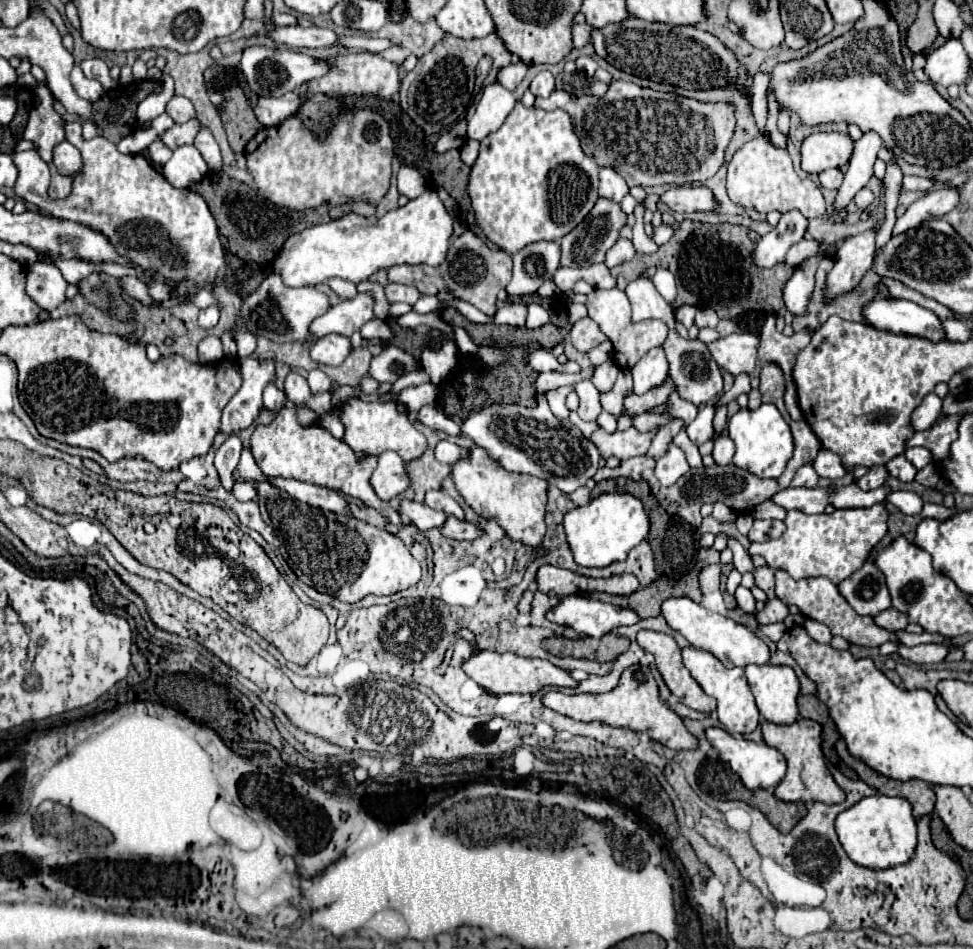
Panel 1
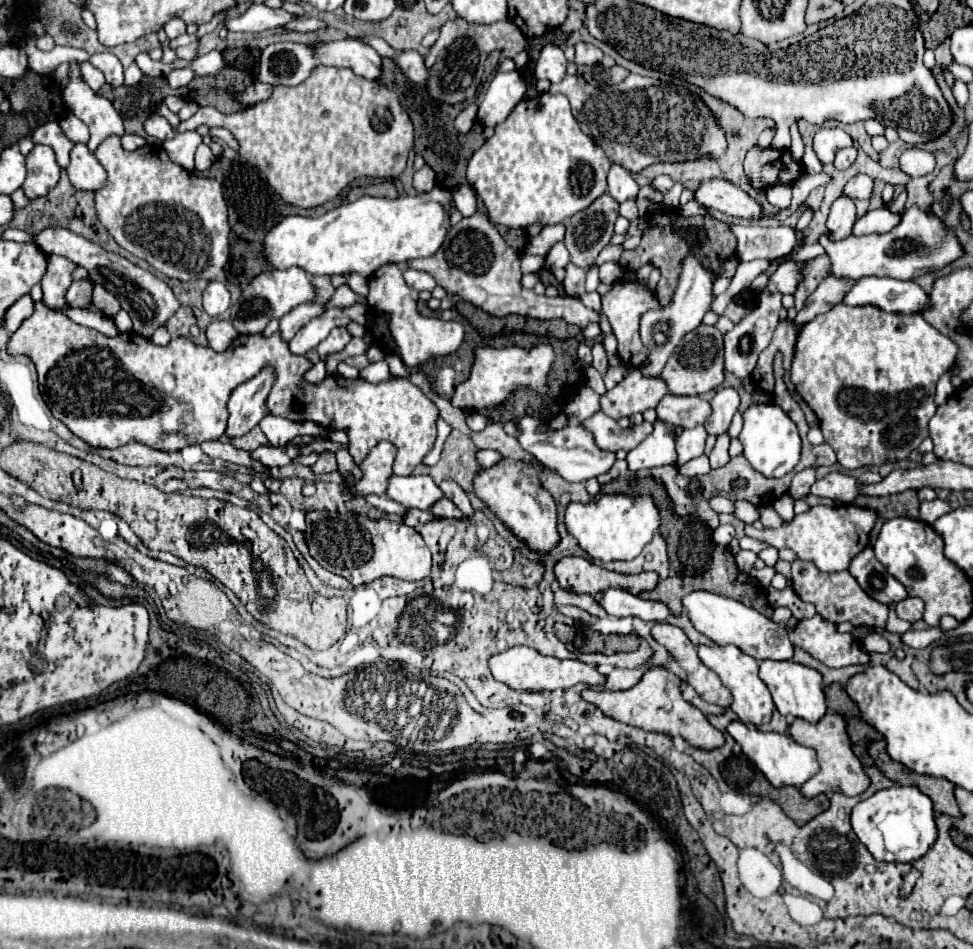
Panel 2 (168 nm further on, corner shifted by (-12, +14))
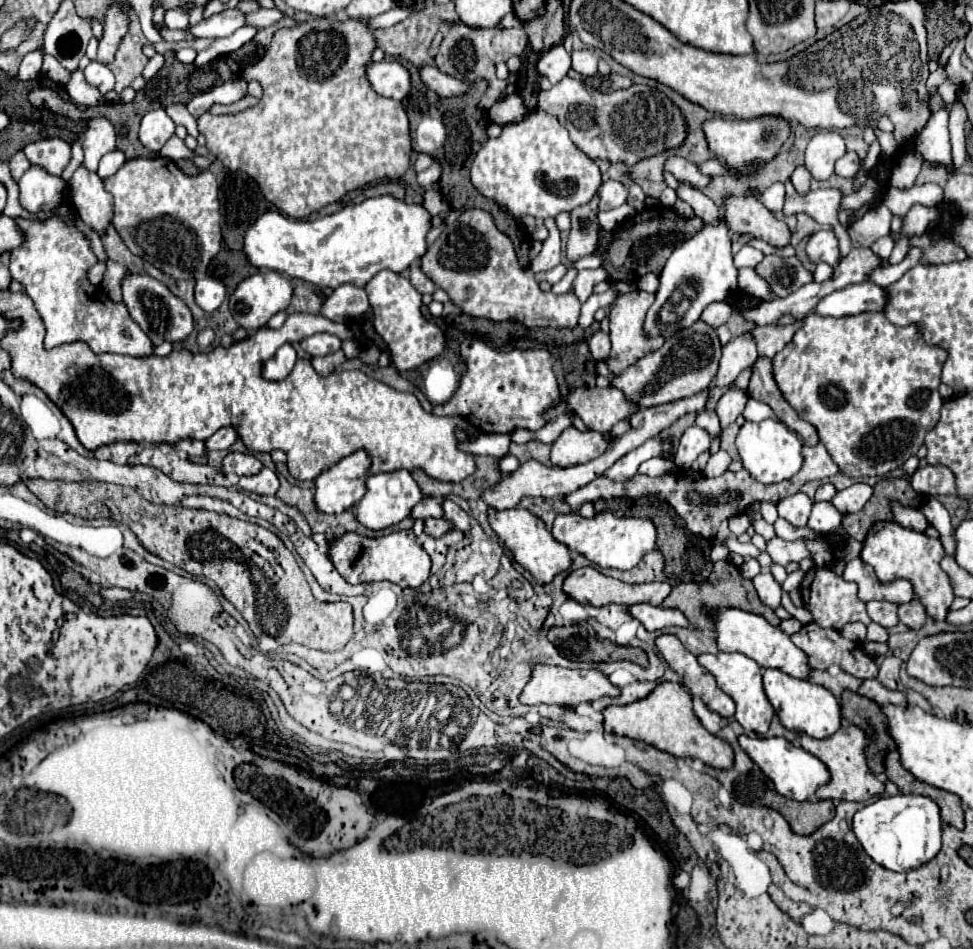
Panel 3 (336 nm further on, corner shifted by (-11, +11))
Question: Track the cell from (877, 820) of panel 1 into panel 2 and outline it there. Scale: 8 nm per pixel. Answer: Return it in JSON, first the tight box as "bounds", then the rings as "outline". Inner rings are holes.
{"bounds":[851,784,937,862],"outline":[[[893,784],[861,800],[851,812],[851,826],[857,838],[879,862],[913,862],[921,858],[937,838],[931,798],[915,786]]]}

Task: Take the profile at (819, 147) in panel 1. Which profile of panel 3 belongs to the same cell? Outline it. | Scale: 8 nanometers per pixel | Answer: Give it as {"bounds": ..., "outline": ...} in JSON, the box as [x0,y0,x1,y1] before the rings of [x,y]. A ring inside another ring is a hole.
{"bounds":[804,131,846,181],"outline":[[[838,131],[816,133],[804,153],[804,167],[816,181],[826,181],[834,175],[834,163],[846,153],[844,139]]]}

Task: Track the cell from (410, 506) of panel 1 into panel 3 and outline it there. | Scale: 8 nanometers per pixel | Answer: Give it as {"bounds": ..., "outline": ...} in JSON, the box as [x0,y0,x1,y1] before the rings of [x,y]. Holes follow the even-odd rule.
{"bounds":[352,469,422,531],"outline":[[[400,469],[400,471],[392,471],[392,473],[380,473],[380,475],[370,475],[364,481],[366,493],[364,497],[352,507],[354,509],[354,517],[368,529],[372,531],[382,531],[386,527],[398,525],[402,519],[406,519],[412,511],[412,507],[422,499],[420,489],[416,487],[416,481],[412,479],[410,471]]]}

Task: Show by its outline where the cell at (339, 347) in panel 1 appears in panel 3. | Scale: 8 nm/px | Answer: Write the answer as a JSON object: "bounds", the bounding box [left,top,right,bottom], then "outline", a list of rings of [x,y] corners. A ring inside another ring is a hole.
{"bounds":[300,333,340,357],"outline":[[[314,333],[310,337],[304,337],[300,341],[300,347],[306,353],[310,353],[312,357],[328,355],[328,353],[334,353],[340,349],[340,339],[336,335],[330,335],[330,333]]]}

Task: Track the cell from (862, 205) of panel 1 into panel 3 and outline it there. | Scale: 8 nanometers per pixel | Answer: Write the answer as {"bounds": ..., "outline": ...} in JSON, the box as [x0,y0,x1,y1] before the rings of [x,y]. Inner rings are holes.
{"bounds":[784,181,840,223],"outline":[[[790,181],[786,185],[786,199],[784,199],[784,215],[798,215],[806,213],[818,223],[838,223],[838,205],[840,205],[840,191],[836,189],[816,189],[810,193],[800,195]]]}

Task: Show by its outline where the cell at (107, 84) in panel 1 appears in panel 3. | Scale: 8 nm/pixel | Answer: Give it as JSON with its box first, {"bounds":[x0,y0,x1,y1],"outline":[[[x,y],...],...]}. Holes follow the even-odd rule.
{"bounds":[84,61,114,95],"outline":[[[92,61],[92,63],[84,69],[84,77],[86,77],[86,81],[88,81],[90,85],[94,85],[102,95],[114,89],[114,75],[112,75],[112,71],[110,71],[106,65],[98,63],[98,61]]]}

